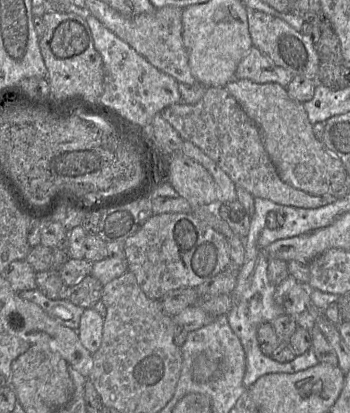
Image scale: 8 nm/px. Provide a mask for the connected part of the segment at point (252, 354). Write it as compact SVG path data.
M260 252L257 261L245 261L240 267L236 286L230 293L233 305L227 313L227 318L232 331L240 339L245 352L246 368L243 384L246 388L249 388L263 375L270 373L296 373L319 363L312 348L287 363L279 363L271 356L266 356L262 353L257 339L258 327L264 323L271 323L278 316L284 315L283 308L274 300L275 290L276 286L270 282L268 277L268 259L264 252Z

